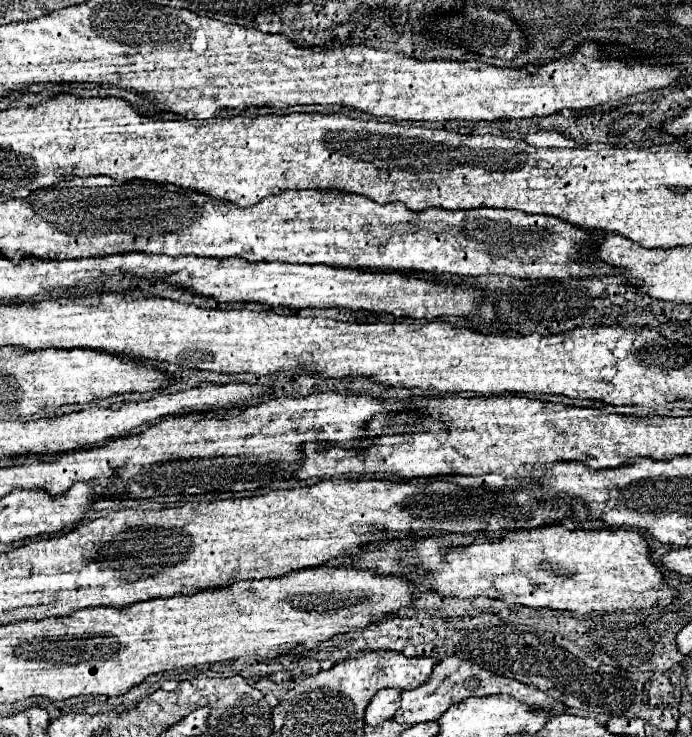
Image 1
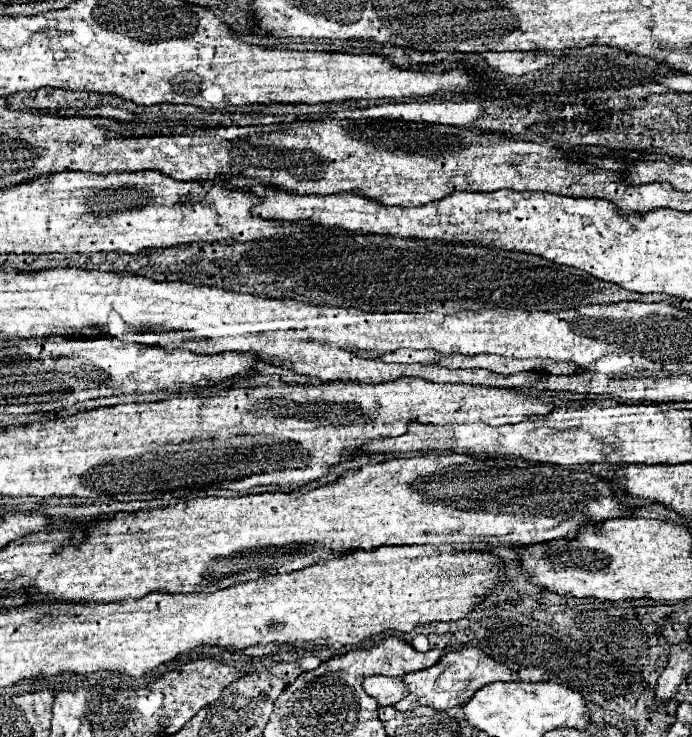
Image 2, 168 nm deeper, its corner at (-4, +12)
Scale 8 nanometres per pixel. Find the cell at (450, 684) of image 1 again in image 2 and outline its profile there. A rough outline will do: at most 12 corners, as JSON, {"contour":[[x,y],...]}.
{"contour":[[480,648],[406,674],[394,706],[451,712],[482,686],[518,676]]}

